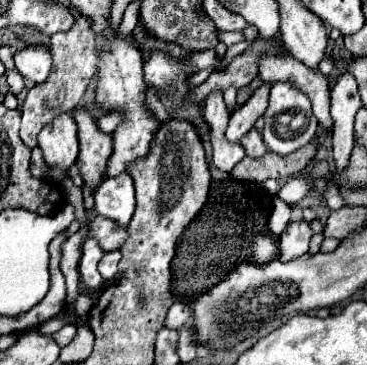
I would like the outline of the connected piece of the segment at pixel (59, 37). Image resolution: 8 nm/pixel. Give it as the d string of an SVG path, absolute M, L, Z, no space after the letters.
M79 16L71 30L57 32L51 36L51 54L53 54L51 74L43 84L37 84L33 86L33 90L29 90L21 112L21 140L29 148L37 146L39 132L47 124L51 124L53 118L57 118L63 112L71 112L79 104L91 78L95 76L97 46L101 46L101 38L97 38L93 30L89 30L89 20L85 16Z

